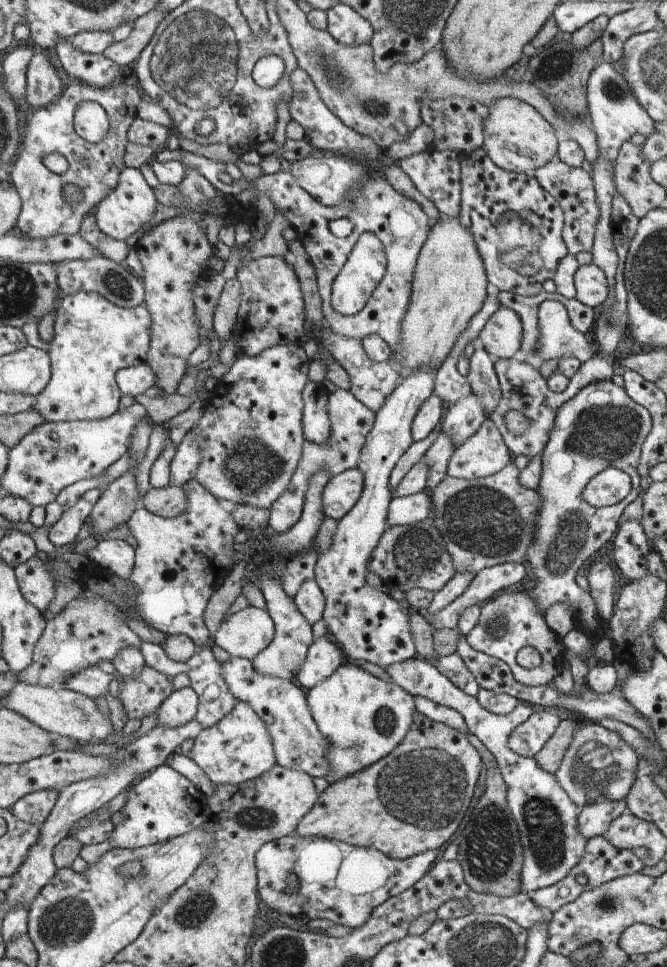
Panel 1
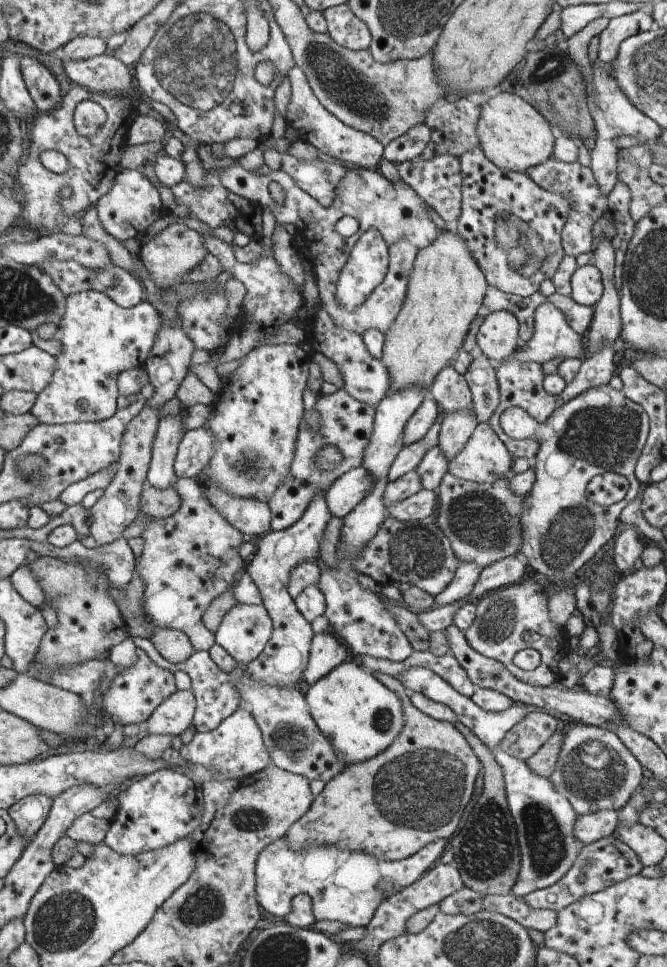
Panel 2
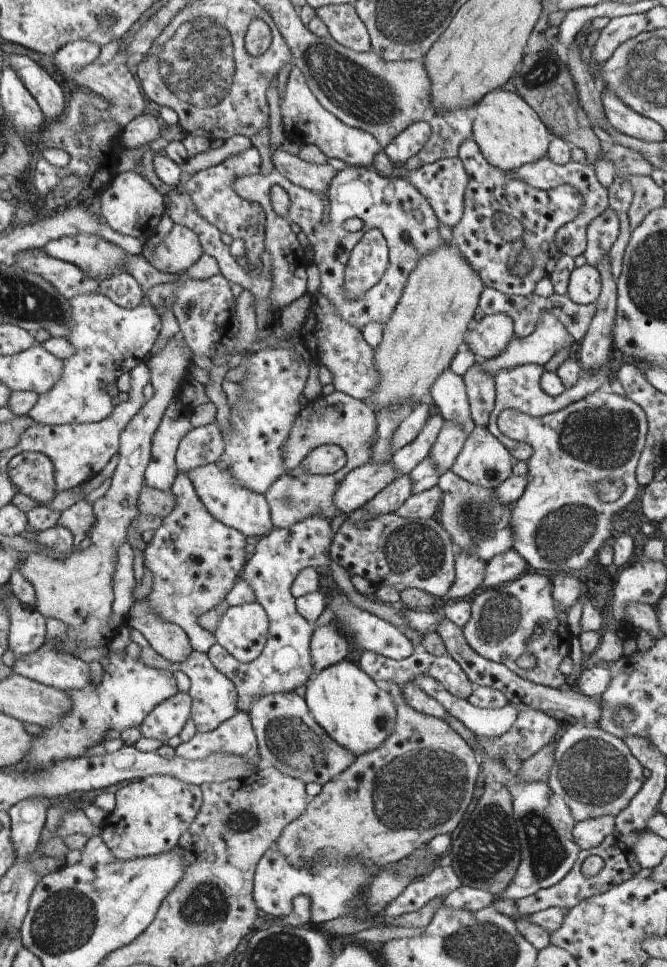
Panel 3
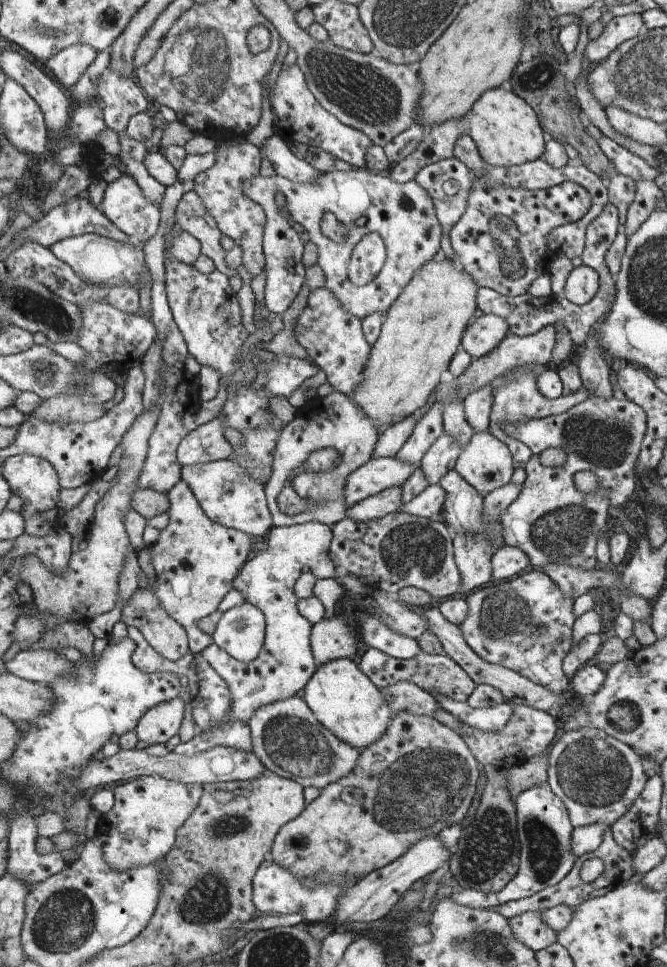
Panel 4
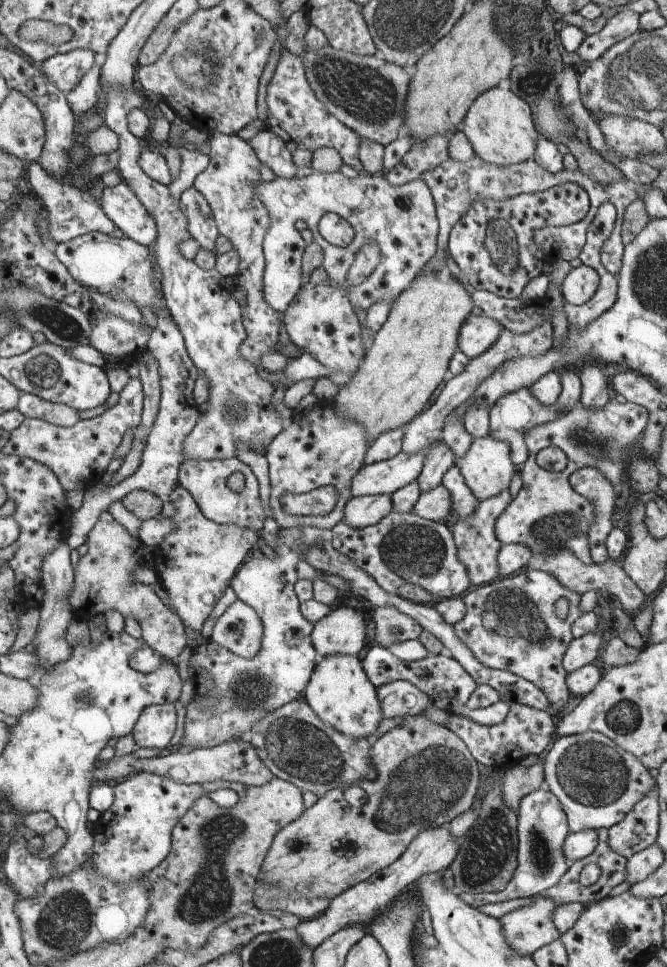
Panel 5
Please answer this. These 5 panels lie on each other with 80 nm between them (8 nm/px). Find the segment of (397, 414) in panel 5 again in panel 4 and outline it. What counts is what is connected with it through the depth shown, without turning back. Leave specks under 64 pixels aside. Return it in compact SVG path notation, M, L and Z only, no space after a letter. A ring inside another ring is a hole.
M430 260L422 266L386 316L377 342L372 344L365 382L348 398L360 406L380 434L394 418L410 417L428 404L442 372L449 371L458 346L473 320L480 288L466 270L458 270L453 261Z

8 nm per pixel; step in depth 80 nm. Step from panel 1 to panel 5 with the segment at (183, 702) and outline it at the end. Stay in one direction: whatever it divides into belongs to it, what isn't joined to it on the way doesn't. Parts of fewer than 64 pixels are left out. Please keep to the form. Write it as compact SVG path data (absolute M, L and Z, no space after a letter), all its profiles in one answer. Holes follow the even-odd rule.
M175 704L148 706L134 726L132 738L138 749L168 749L178 724Z

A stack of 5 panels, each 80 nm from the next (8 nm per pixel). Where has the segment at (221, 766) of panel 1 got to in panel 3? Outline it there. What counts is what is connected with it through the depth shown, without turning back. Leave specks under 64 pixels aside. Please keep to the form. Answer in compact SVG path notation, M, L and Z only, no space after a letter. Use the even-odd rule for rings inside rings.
M238 711L214 730L197 732L191 740L175 748L175 754L191 761L215 752L238 755L254 766L263 766L256 731L248 711Z

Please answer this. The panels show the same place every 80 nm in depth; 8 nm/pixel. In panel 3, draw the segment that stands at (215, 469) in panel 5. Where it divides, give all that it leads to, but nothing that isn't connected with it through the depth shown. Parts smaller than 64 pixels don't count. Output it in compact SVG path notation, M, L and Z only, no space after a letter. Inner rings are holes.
M221 461L196 467L186 472L186 475L193 482L201 501L205 503L205 509L226 526L257 539L266 536L273 529L271 508L265 495L243 487Z

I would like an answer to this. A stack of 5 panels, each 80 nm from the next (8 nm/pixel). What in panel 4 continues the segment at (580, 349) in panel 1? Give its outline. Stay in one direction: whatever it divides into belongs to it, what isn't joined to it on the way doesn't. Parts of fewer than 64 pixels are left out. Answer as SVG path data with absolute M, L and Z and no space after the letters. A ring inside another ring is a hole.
M554 323L545 325L535 334L518 337L517 335L509 334L508 337L494 349L492 353L486 354L485 357L474 359L470 368L456 378L458 384L458 396L466 399L470 392L480 390L484 384L491 384L496 378L518 368L518 366L526 366L528 364L546 367L551 360L551 354L556 346L556 326Z

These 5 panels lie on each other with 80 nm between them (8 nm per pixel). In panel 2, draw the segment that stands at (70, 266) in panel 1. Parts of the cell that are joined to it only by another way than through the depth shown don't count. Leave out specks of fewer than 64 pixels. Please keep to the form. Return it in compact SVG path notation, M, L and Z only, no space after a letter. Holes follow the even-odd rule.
M50 258L44 259L34 266L40 267L46 274L52 276L53 281L64 292L67 298L71 294L82 291L100 291L107 294L121 307L129 309L141 303L146 295L146 289L141 280L138 280L132 273L112 263L108 263L102 269L90 269L76 261L61 261Z

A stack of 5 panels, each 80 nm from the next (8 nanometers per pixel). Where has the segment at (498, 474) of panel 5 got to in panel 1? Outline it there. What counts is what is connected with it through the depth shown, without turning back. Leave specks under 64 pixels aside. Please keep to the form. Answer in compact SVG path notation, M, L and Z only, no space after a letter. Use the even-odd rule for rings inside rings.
M486 418L473 437L454 449L448 475L466 480L485 479L500 473L509 463L510 452L501 431L492 419Z

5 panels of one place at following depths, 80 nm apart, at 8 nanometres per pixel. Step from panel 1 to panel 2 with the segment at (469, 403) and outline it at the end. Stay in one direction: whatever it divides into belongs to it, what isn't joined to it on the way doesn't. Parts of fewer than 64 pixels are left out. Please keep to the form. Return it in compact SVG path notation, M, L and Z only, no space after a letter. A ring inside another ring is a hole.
M454 411L444 414L440 421L439 439L437 446L440 447L449 462L461 452L473 436L477 428L477 416L472 411Z

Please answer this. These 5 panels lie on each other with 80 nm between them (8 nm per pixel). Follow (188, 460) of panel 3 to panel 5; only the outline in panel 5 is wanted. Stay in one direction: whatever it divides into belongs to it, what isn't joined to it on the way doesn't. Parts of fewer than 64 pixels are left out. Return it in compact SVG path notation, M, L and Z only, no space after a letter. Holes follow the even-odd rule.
M110 90L104 96L104 122L119 139L120 162L117 171L128 186L136 192L146 210L154 216L157 240L154 252L158 269L162 272L162 294L173 322L180 330L185 346L199 374L210 381L208 410L201 414L194 429L184 440L182 456L185 460L216 460L236 457L236 446L242 442L250 451L254 446L267 450L275 437L286 428L285 422L272 406L273 384L258 375L257 368L246 358L238 356L238 346L244 342L244 328L238 302L232 298L225 277L218 270L204 271L181 254L181 243L189 234L188 220L180 210L179 200L170 196L169 186L149 178L138 167L138 158L148 145L128 131L128 114L143 106L143 94L130 90Z

